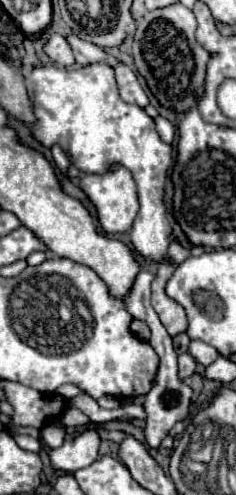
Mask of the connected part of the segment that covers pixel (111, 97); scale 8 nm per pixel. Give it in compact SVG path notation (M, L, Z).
M105 63L79 69L41 65L29 73L27 87L37 117L31 125L31 135L43 147L59 145L69 161L83 173L107 173L111 165L121 165L131 171L141 205L131 229L133 249L151 261L164 262L172 229L167 221L163 195L167 171L173 163L173 147L161 141L155 121L143 107L121 101L115 71Z

